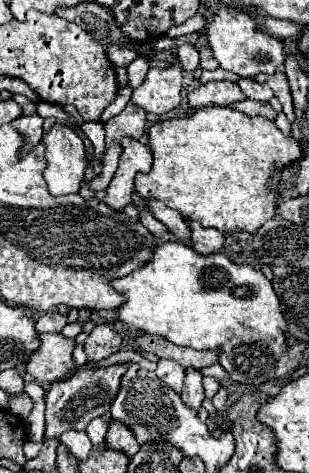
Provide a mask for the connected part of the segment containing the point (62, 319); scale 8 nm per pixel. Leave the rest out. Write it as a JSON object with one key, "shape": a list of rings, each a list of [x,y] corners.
{"shape":[[[48,312],[36,322],[38,332],[62,332],[62,328],[68,324],[68,318],[60,312]]]}

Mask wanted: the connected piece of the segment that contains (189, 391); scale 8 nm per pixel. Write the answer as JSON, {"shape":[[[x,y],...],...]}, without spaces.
{"shape":[[[186,368],[184,370],[186,378],[184,378],[184,390],[182,390],[182,400],[186,406],[200,410],[202,400],[204,400],[204,388],[202,388],[202,374],[200,370],[194,368]]]}

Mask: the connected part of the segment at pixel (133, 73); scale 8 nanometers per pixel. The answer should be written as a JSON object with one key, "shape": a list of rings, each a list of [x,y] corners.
{"shape":[[[138,56],[130,66],[128,66],[128,76],[130,76],[130,88],[138,88],[142,84],[146,72],[150,68],[150,62],[146,56]]]}

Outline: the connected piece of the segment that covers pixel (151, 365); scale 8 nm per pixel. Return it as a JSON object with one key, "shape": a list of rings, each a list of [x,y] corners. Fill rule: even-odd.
{"shape":[[[121,350],[114,353],[112,356],[99,361],[89,361],[86,365],[88,366],[110,366],[116,363],[125,363],[131,361],[138,364],[141,368],[148,370],[150,372],[155,371],[156,363],[144,358],[141,354],[138,354],[136,351],[131,350]]]}

